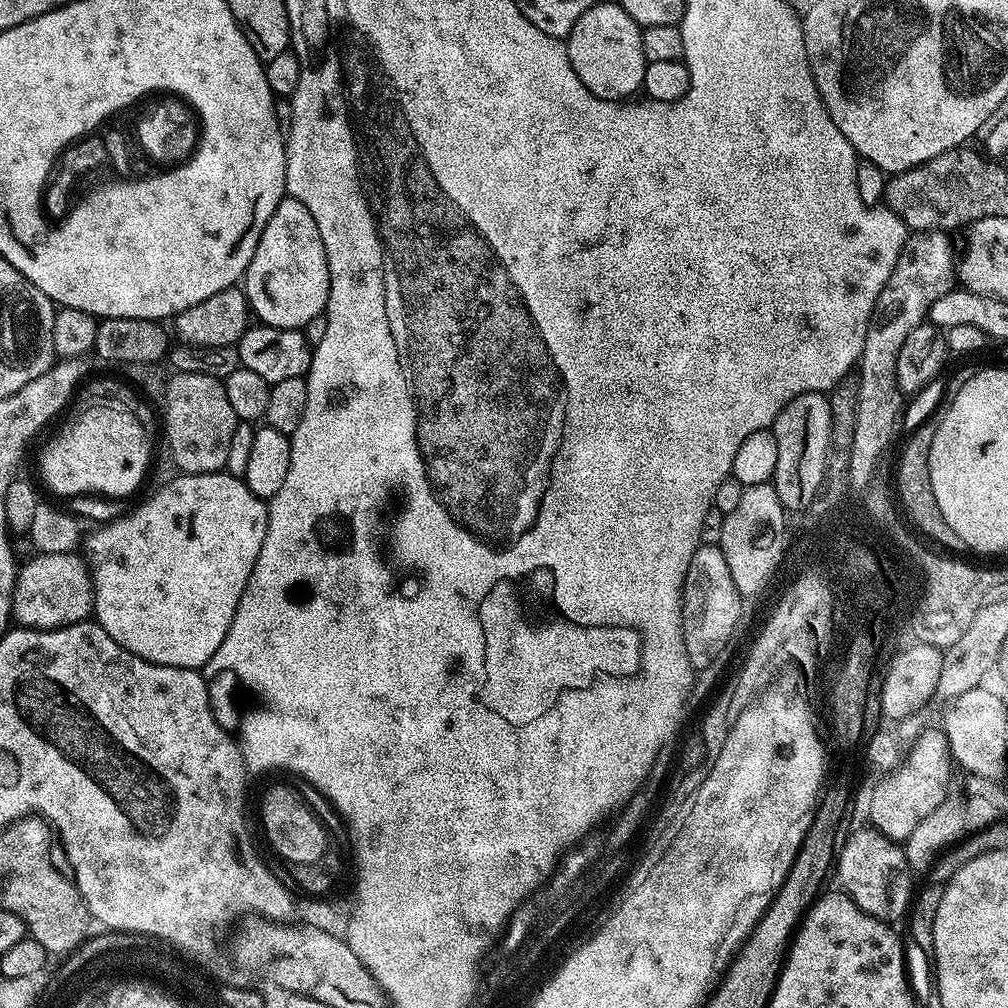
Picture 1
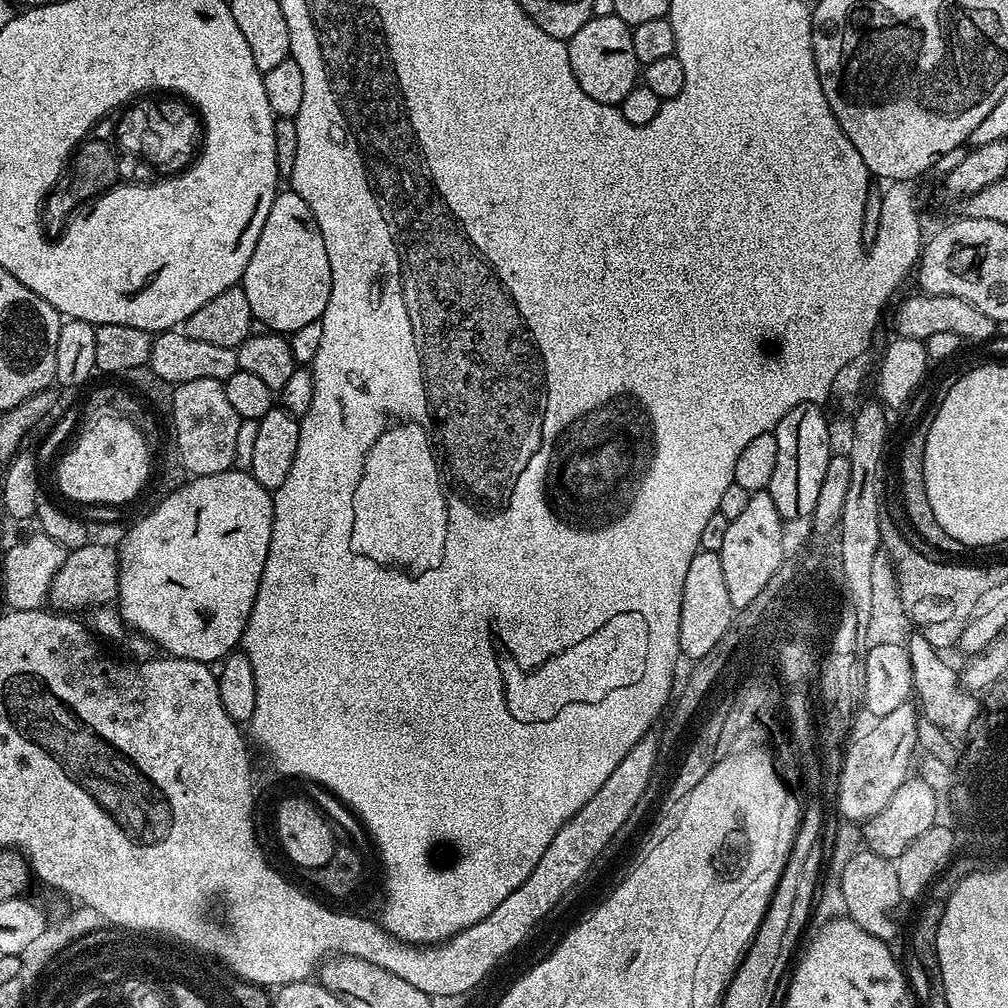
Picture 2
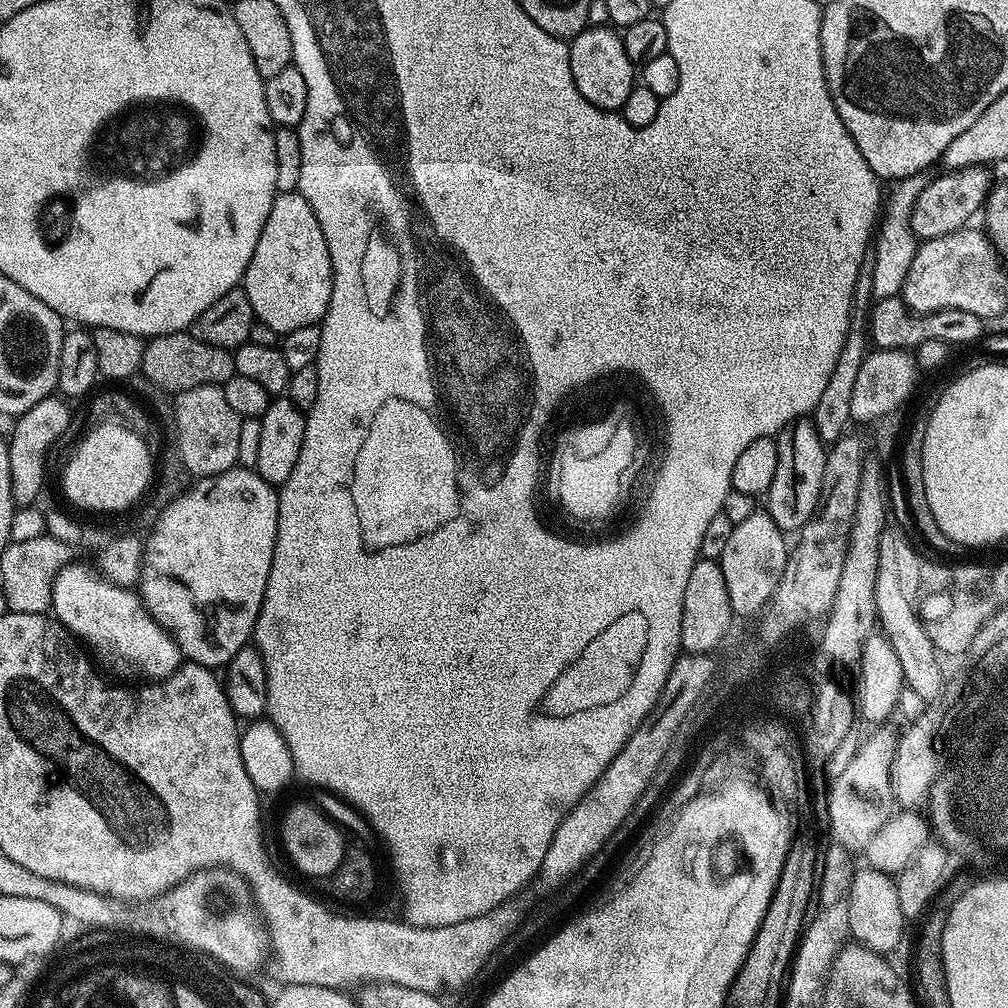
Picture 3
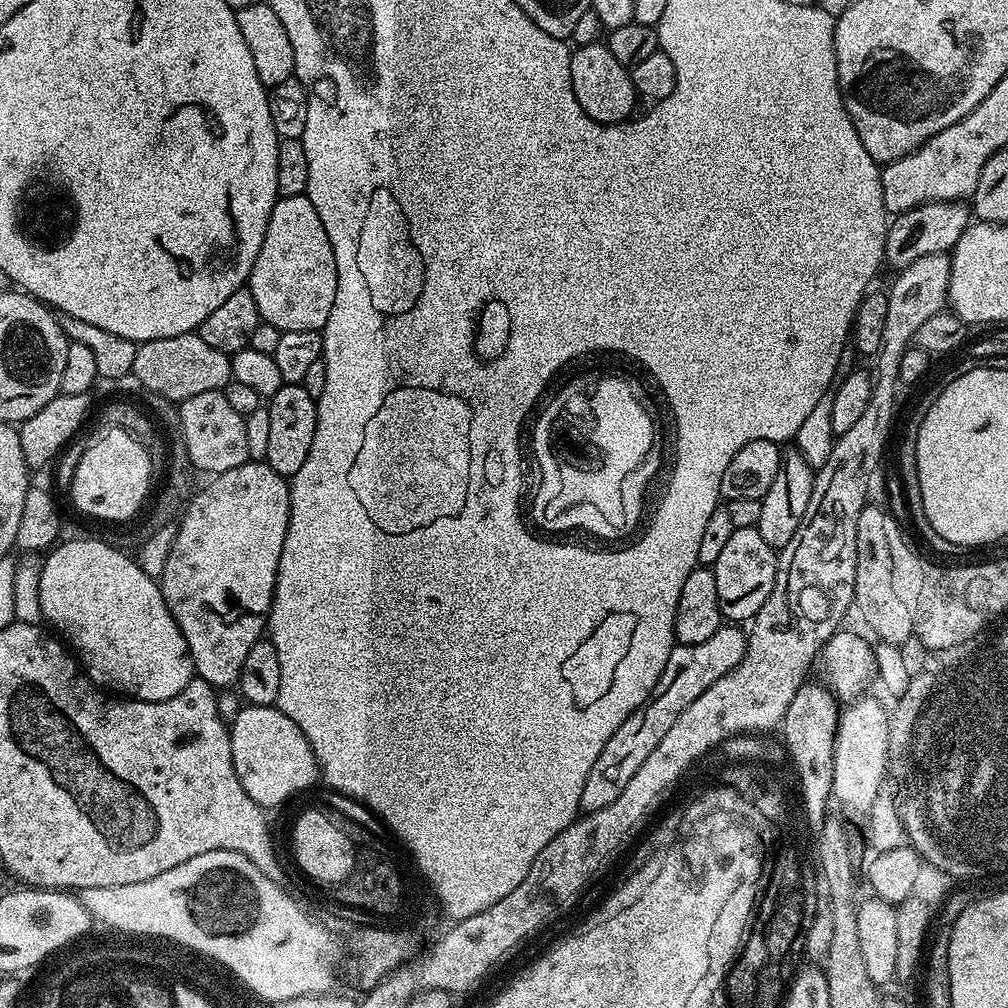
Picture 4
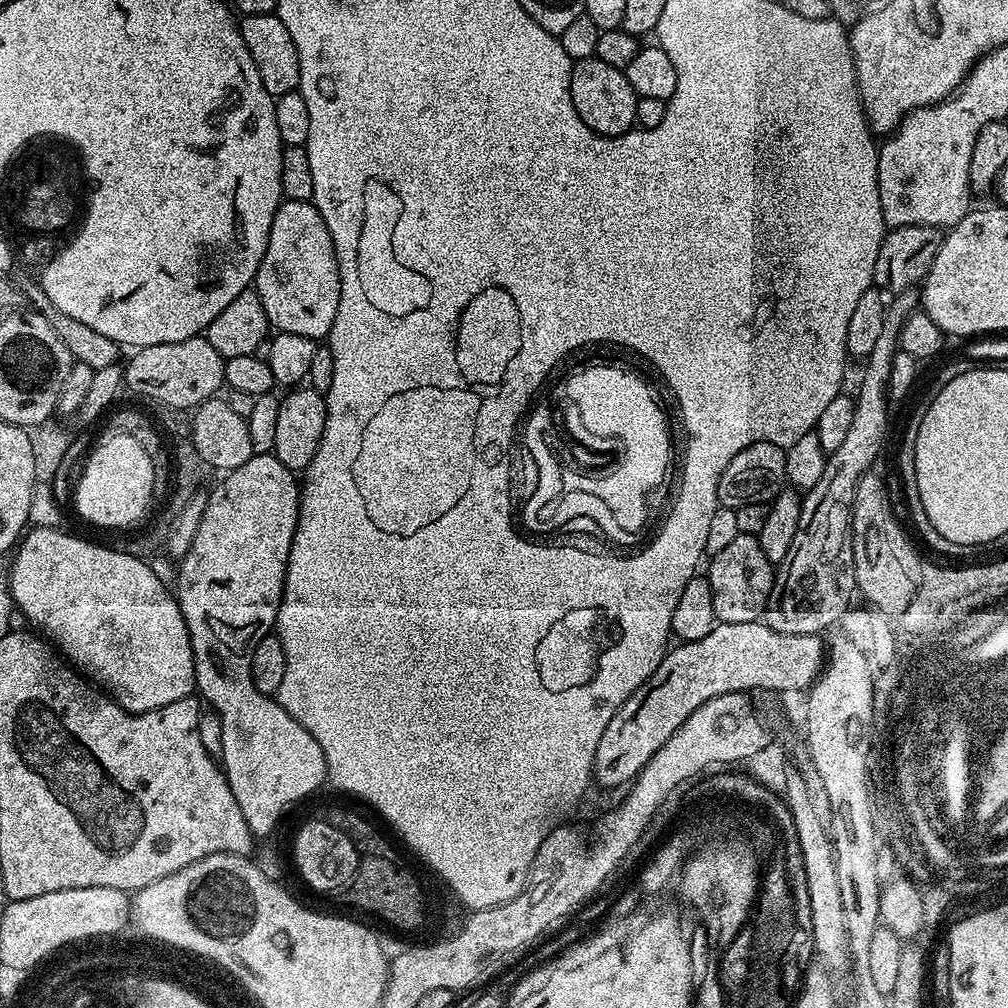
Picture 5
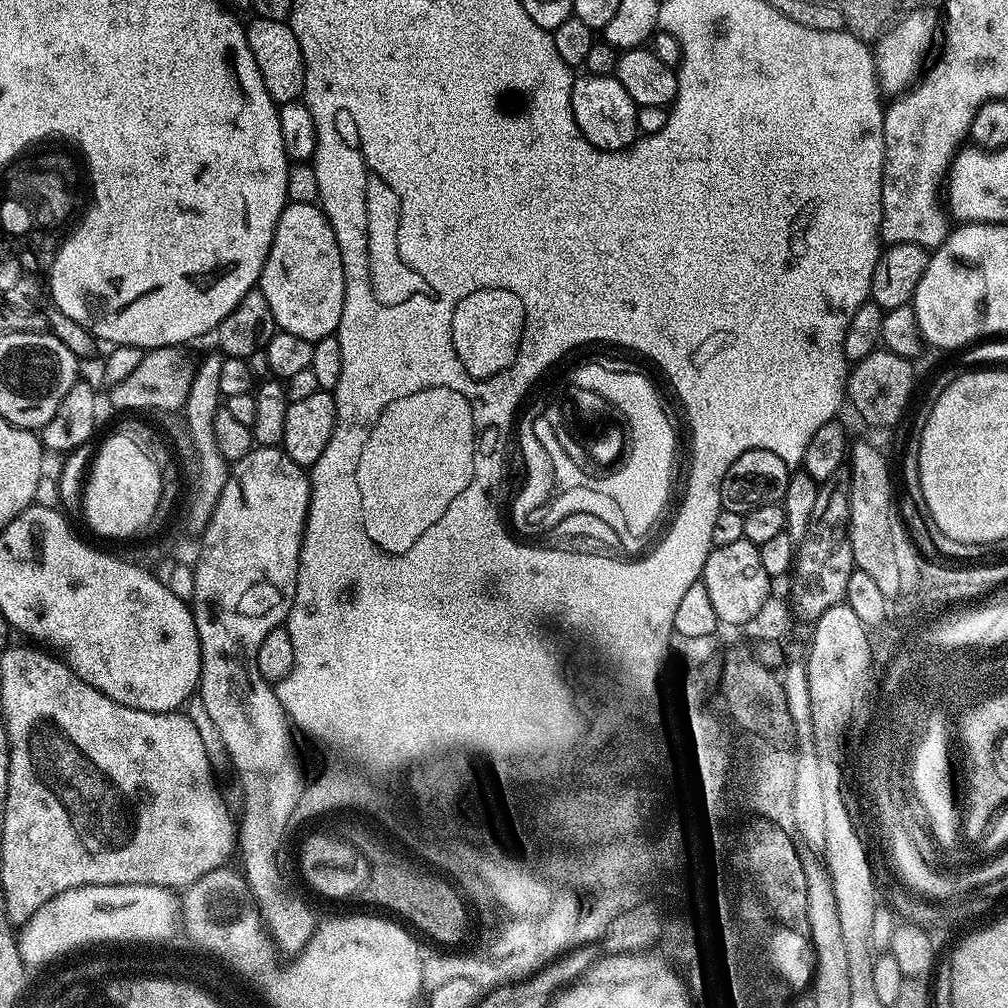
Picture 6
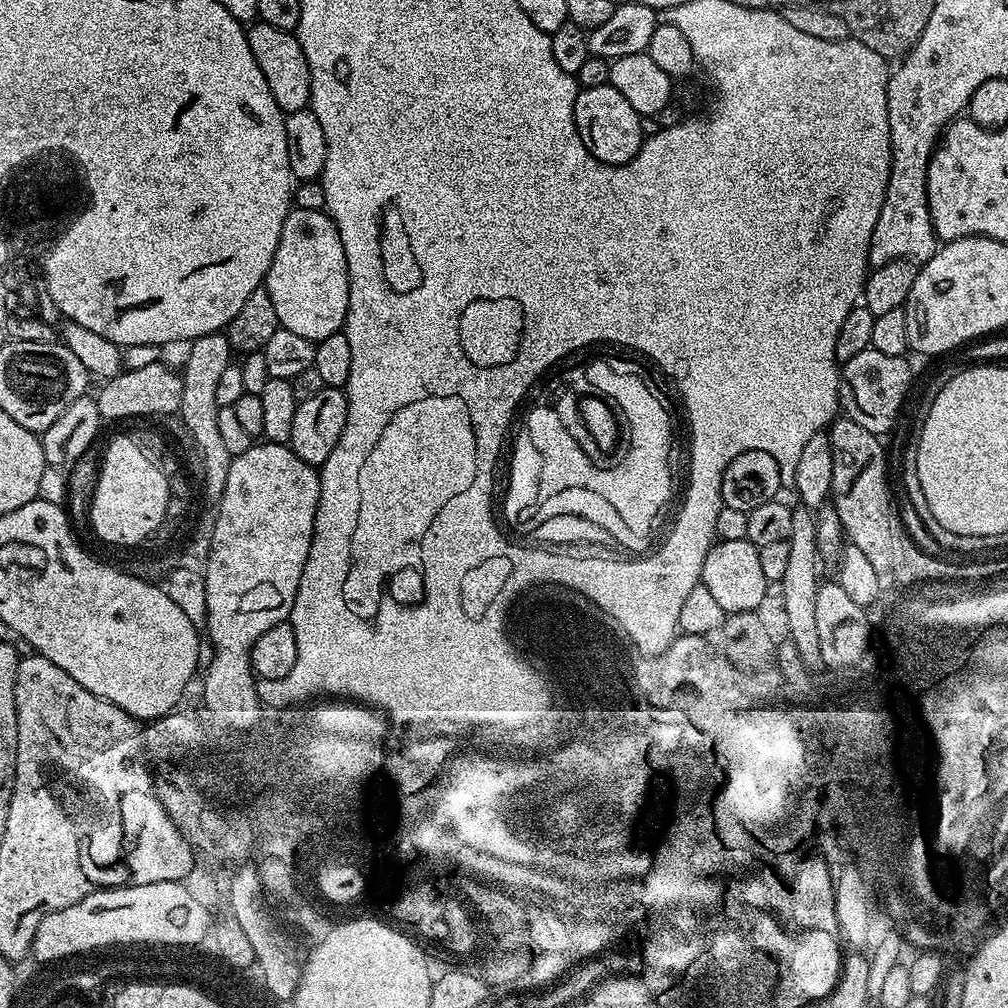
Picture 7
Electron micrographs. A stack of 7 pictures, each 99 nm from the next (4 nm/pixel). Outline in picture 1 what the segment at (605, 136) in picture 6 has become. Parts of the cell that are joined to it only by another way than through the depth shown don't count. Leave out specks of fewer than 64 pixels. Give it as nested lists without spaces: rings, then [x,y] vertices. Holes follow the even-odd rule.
[[[593,3],[586,14],[574,22],[566,43],[570,66],[574,66],[574,74],[582,78],[582,86],[586,86],[590,94],[609,102],[624,102],[643,89],[646,61],[642,54],[642,29],[620,3]]]

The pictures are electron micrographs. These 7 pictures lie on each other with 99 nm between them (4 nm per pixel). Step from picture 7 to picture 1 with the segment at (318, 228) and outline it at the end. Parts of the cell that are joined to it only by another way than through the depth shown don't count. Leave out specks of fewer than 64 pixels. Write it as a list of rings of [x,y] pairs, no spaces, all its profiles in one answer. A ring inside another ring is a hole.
[[[285,195],[274,206],[274,214],[270,214],[262,238],[258,238],[254,258],[250,258],[250,266],[244,271],[242,287],[251,315],[269,328],[303,330],[310,318],[318,318],[327,309],[330,270],[326,246],[322,246],[322,234],[318,234],[310,210],[298,198]]]

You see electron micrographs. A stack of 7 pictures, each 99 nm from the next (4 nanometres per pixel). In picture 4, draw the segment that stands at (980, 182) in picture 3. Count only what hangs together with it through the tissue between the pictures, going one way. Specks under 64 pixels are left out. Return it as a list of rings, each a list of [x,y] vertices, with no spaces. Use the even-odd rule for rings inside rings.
[[[930,202],[914,206],[914,210],[899,213],[889,223],[888,237],[884,243],[884,259],[887,267],[899,270],[930,254],[951,253],[958,238],[962,238],[962,234],[968,229],[969,223],[970,208],[964,202]]]

